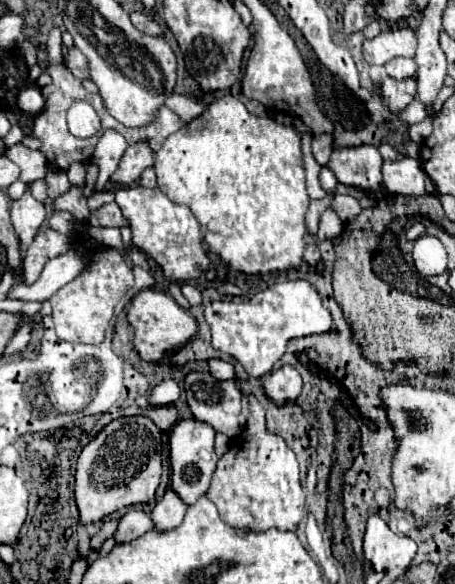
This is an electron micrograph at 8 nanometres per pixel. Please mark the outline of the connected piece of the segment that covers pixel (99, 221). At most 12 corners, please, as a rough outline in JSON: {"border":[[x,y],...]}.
{"border":[[117,203],[103,205],[91,213],[93,227],[121,227]]}

